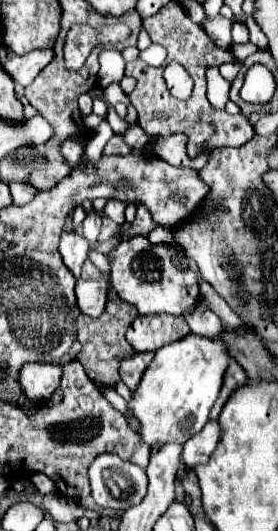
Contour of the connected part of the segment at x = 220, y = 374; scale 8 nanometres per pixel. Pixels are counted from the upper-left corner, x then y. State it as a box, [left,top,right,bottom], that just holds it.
[128,334,230,448]

